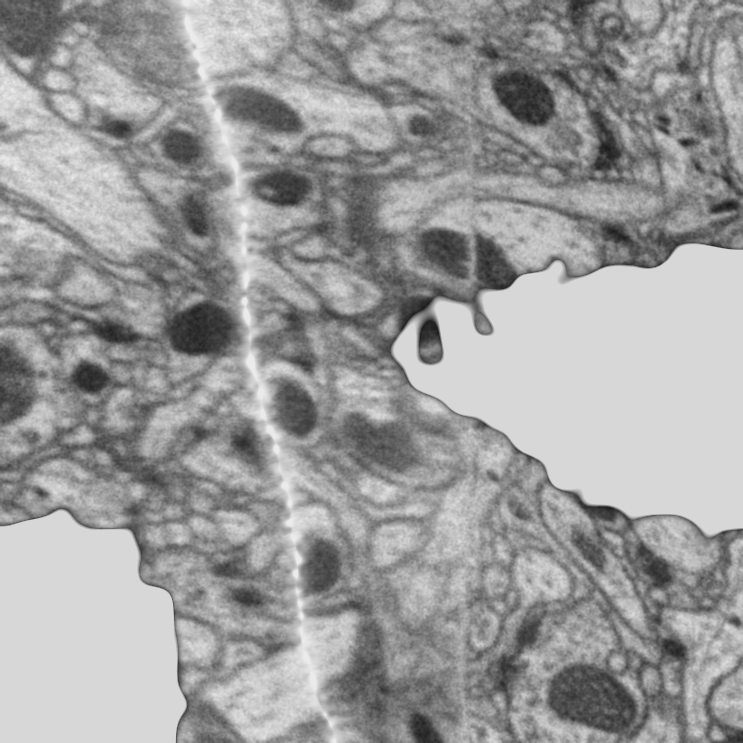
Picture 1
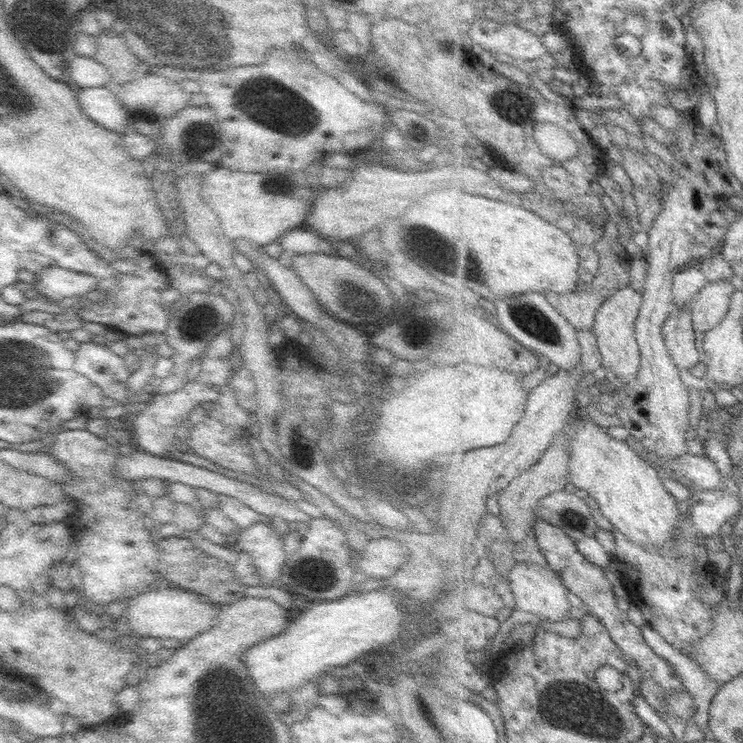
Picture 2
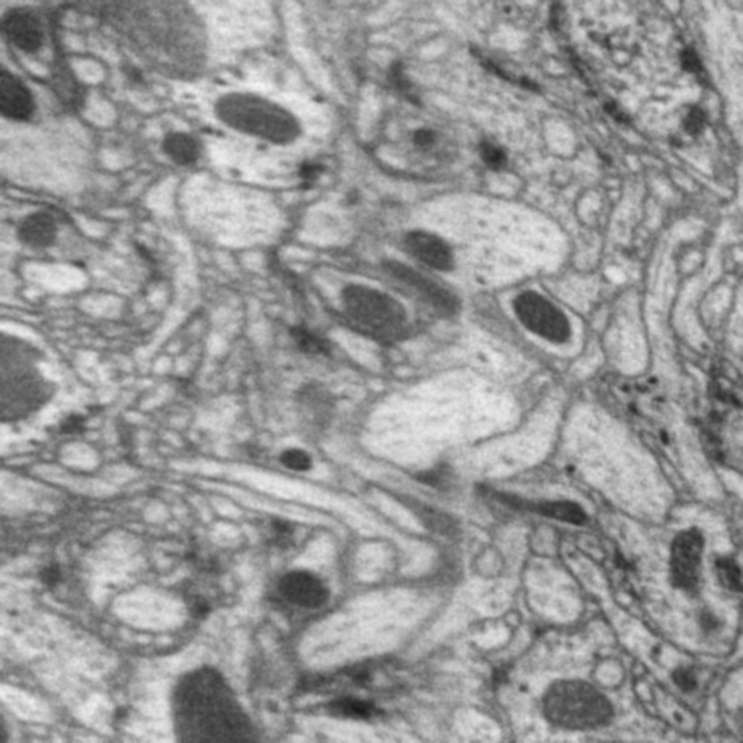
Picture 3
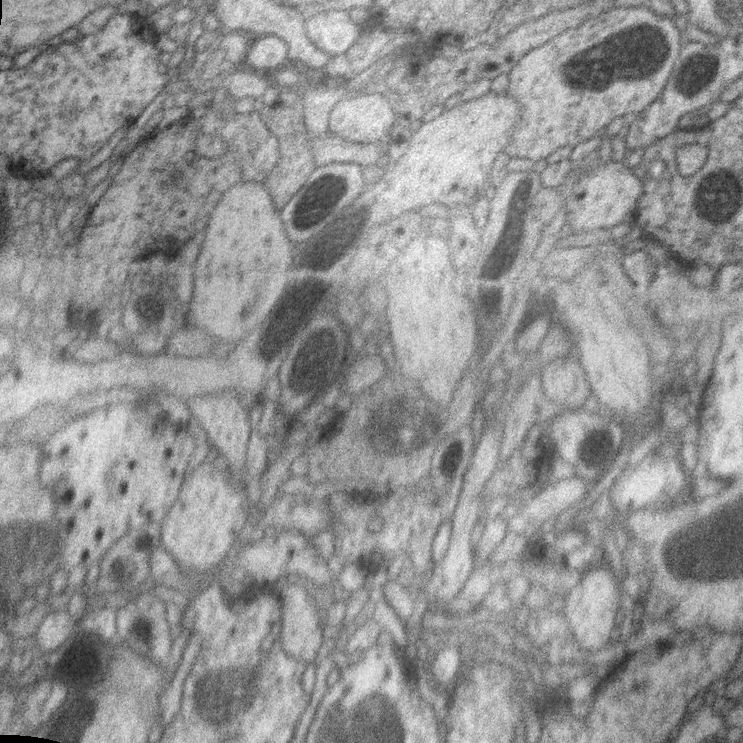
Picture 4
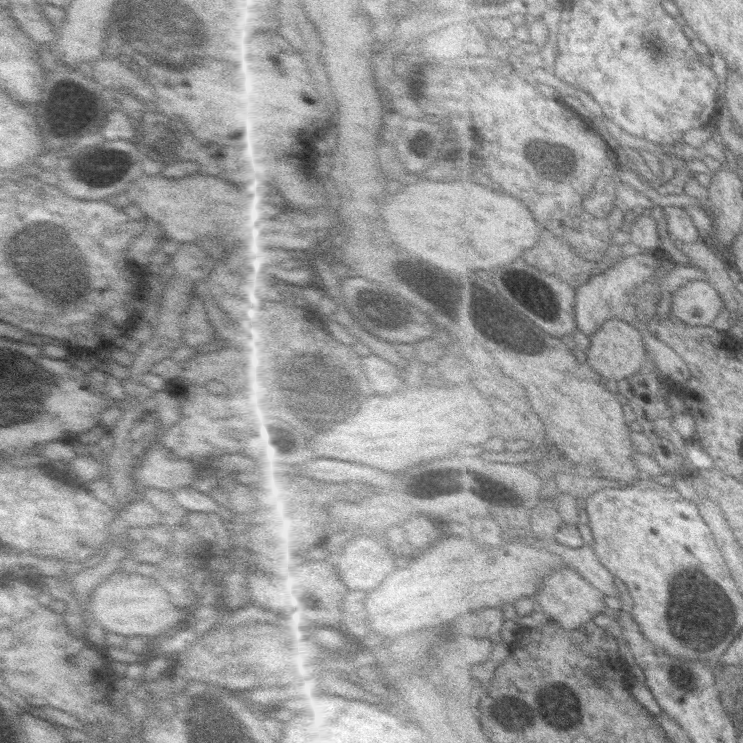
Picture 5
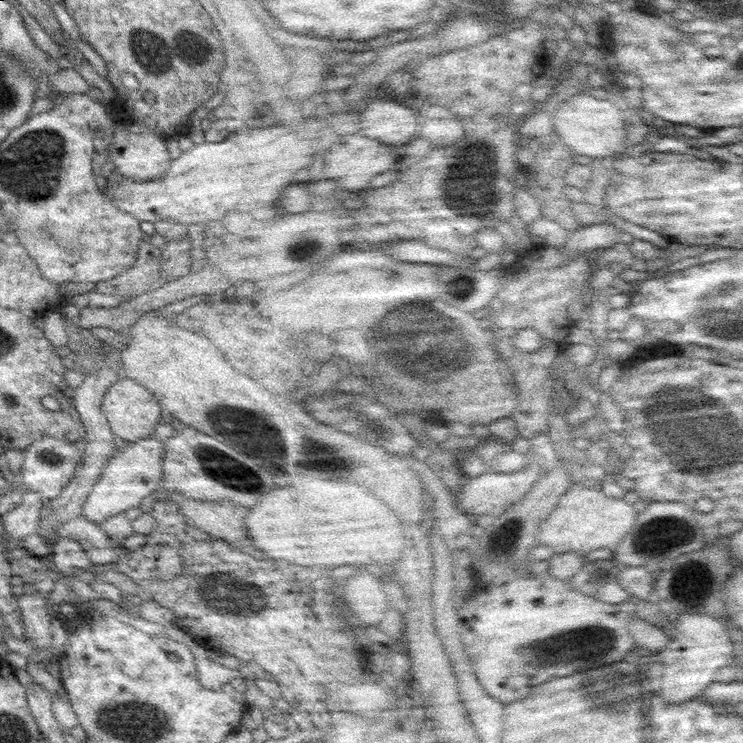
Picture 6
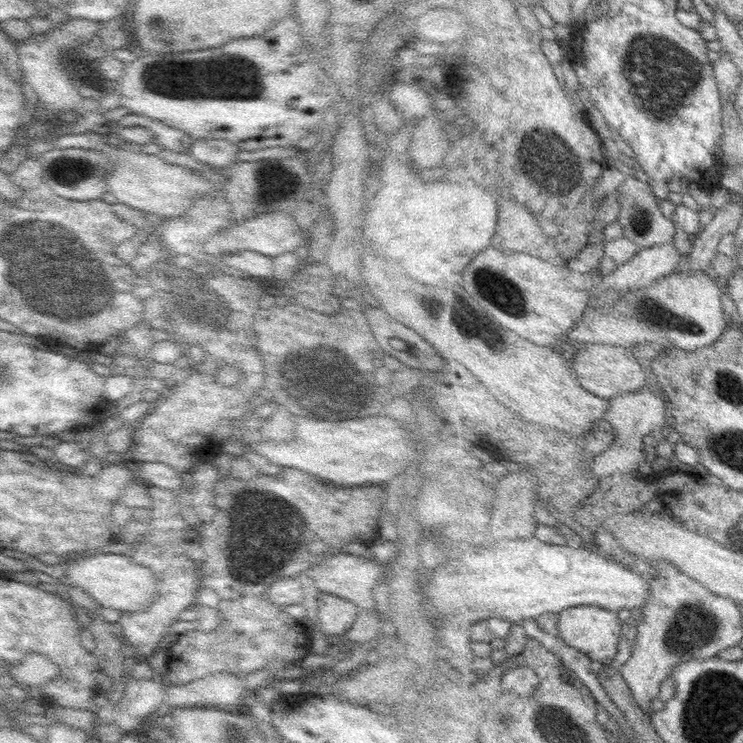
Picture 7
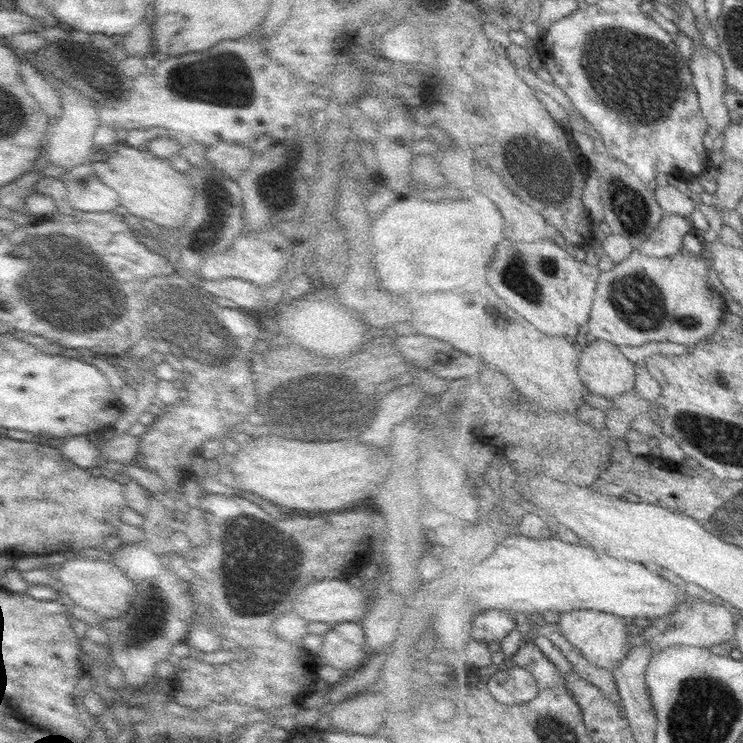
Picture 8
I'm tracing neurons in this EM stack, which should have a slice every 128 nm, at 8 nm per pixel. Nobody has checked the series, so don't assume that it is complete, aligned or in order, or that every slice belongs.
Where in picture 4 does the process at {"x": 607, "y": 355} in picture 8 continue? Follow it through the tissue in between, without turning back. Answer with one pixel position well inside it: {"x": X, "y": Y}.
{"x": 369, "y": 117}

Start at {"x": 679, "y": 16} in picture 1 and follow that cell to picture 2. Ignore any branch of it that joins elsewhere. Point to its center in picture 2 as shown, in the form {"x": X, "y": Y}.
{"x": 637, "y": 4}

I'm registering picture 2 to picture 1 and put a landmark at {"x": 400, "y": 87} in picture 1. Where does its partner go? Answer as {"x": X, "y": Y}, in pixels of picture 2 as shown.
{"x": 396, "y": 89}

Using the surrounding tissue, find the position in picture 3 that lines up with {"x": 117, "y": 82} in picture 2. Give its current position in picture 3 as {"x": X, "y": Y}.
{"x": 101, "y": 82}

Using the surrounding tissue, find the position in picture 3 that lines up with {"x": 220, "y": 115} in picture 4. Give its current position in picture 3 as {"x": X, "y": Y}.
{"x": 620, "y": 207}

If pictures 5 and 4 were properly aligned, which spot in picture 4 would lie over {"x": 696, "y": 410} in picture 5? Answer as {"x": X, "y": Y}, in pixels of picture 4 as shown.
{"x": 434, "y": 49}

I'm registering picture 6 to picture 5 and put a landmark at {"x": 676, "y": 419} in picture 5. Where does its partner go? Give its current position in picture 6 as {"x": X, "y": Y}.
{"x": 53, "y": 357}

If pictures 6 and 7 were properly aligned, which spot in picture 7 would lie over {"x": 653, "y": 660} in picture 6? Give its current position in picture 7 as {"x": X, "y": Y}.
{"x": 104, "y": 50}

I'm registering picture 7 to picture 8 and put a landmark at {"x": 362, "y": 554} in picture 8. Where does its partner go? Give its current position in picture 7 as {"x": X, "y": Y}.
{"x": 373, "y": 538}

